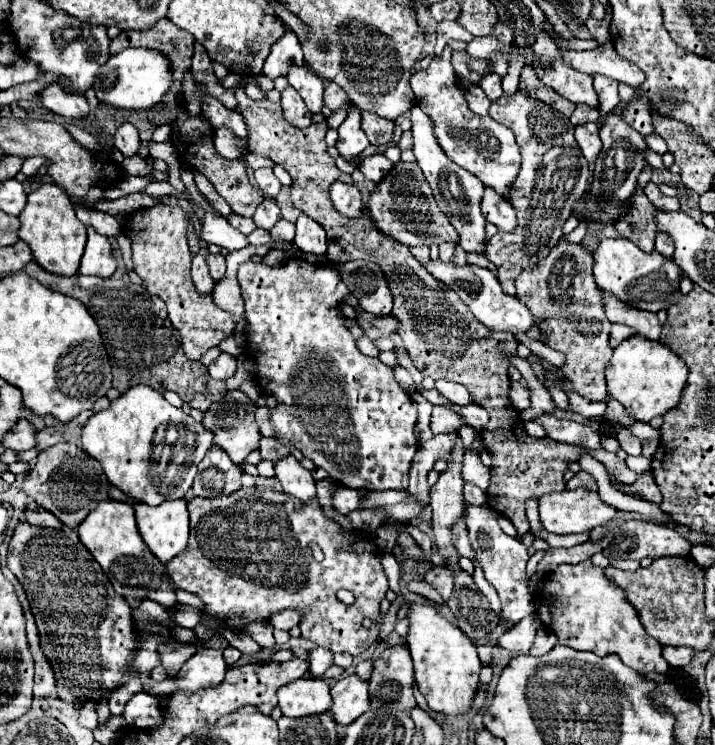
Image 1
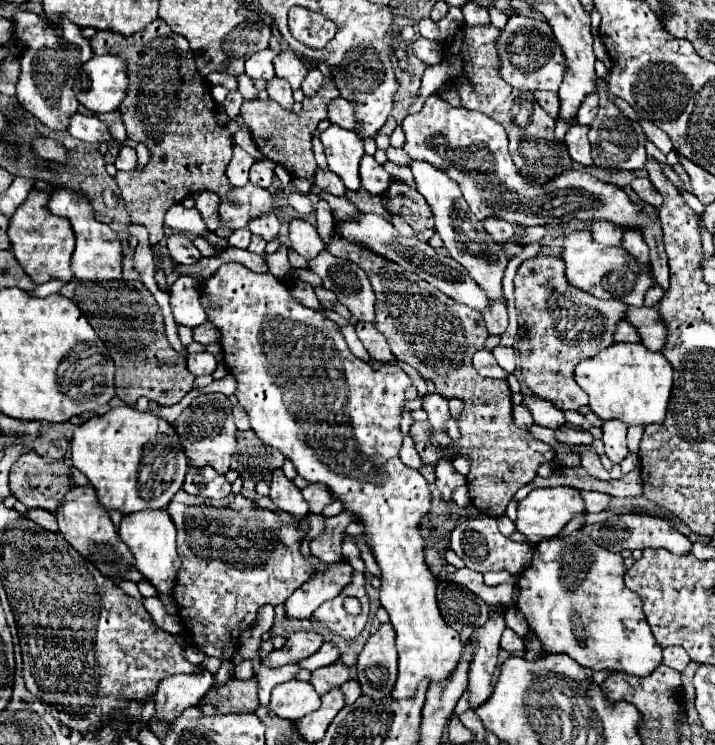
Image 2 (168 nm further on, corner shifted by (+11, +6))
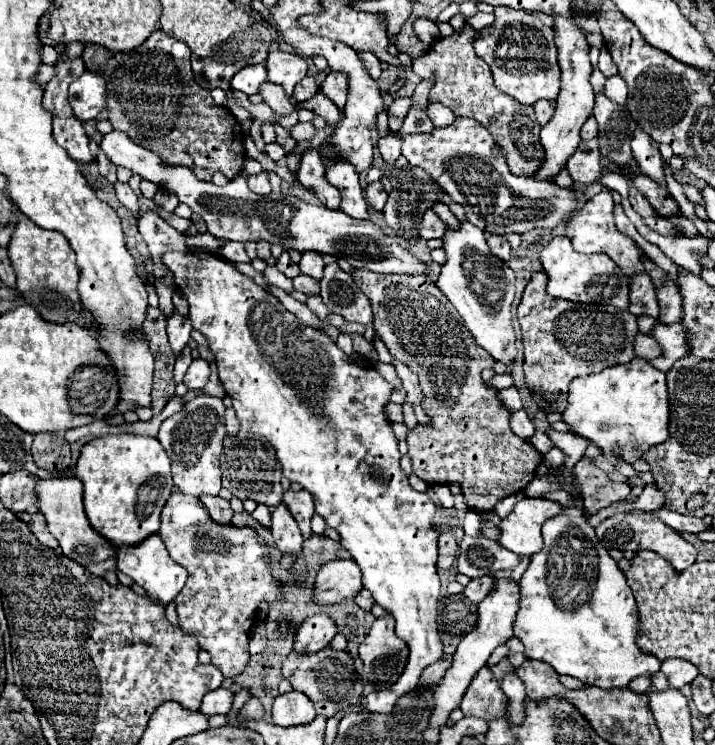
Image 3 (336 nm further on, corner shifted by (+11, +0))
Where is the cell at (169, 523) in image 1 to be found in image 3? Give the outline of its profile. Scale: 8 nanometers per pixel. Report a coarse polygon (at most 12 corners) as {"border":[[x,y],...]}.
{"border":[[158,534],[118,550],[118,570],[162,604],[188,578]]}

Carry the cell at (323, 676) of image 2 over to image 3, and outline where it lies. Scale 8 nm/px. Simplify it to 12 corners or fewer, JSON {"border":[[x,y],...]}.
{"border":[[346,650],[290,652],[282,676],[330,718],[362,698]]}

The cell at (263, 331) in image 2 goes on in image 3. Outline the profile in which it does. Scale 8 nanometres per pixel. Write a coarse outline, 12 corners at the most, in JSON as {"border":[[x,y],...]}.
{"border":[[210,252],[162,254],[240,428],[312,494],[410,648],[444,656],[436,506],[392,384]]}

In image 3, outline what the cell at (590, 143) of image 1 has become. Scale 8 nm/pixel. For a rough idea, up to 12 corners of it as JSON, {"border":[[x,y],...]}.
{"border":[[596,138],[582,142],[568,160],[574,182],[602,176]]}

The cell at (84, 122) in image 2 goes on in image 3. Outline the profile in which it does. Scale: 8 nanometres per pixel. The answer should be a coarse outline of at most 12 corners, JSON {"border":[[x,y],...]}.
{"border":[[112,130],[116,164],[178,196],[222,240],[346,258],[382,274],[426,266],[370,220],[226,186]]}

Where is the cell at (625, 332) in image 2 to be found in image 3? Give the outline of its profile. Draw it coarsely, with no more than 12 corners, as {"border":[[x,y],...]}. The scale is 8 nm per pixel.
{"border":[[636,336],[634,352],[644,360],[662,356],[654,336]]}

